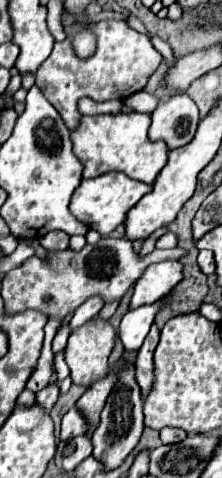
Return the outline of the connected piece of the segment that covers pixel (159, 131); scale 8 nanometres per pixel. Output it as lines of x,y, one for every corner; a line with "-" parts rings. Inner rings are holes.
172,95
154,109
148,137
166,141
168,149
178,149
194,139
198,121
196,103
188,95

